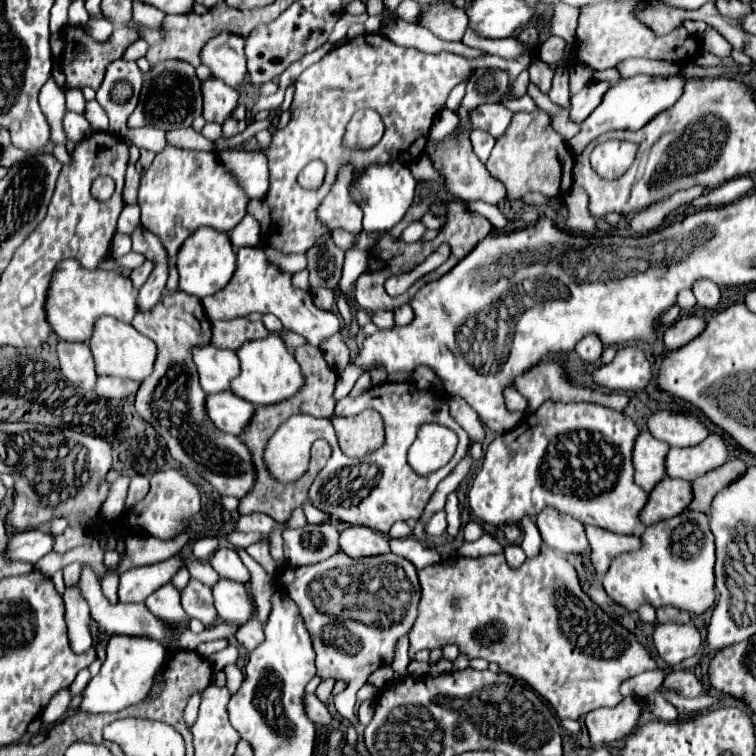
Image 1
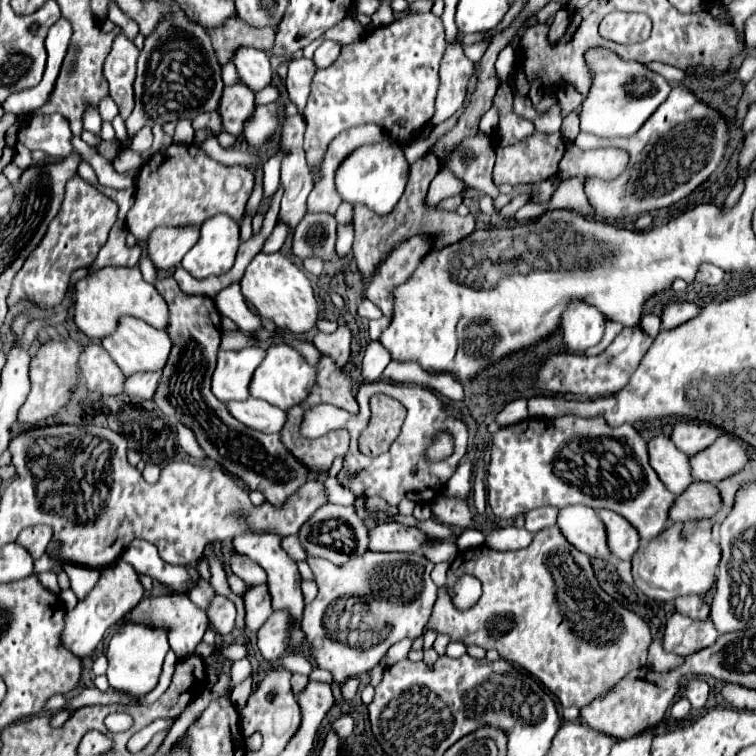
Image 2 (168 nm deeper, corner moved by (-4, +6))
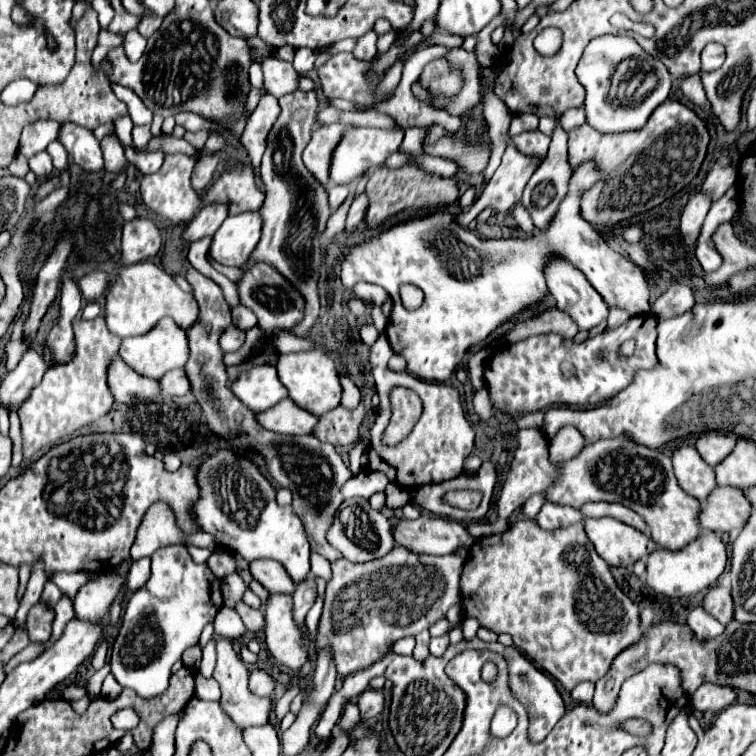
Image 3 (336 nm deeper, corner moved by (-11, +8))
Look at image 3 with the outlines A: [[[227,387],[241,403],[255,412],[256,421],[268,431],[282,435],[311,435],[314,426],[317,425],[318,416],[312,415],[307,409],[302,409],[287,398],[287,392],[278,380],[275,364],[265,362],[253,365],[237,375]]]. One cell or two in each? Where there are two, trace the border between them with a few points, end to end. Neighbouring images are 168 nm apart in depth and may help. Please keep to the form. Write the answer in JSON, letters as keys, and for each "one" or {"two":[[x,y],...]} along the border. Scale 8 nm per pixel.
{"A":{"two":[[286,398],[284,397],[268,408],[255,413]]}}

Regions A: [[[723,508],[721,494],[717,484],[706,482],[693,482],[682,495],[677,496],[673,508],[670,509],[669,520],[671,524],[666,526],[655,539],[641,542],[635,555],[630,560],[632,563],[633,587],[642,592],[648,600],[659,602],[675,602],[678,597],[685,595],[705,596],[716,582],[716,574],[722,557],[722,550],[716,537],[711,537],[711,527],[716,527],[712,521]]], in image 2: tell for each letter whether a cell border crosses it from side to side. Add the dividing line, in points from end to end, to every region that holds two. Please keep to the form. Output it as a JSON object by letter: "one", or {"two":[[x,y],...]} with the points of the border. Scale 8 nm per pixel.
{"A":{"two":[[711,519],[701,518],[671,523]]}}

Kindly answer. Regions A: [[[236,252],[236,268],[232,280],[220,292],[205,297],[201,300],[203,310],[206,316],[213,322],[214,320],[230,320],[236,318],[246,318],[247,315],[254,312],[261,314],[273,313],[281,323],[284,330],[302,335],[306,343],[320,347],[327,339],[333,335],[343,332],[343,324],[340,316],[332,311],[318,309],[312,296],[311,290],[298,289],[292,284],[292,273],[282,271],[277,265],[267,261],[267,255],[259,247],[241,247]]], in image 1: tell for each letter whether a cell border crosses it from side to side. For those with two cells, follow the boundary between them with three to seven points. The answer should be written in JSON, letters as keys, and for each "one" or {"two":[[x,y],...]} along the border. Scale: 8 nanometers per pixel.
{"A":"one"}

